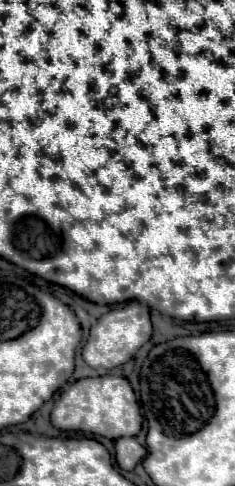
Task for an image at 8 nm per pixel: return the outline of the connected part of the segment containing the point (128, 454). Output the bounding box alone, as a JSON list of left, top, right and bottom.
[116,438,146,470]

